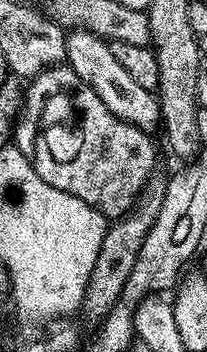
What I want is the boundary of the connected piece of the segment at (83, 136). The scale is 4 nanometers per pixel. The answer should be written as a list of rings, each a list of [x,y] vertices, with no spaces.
[[[80,89],[74,95],[74,111],[80,114],[80,128],[72,132],[68,125],[47,129],[47,139],[60,141],[61,153],[54,167],[40,167],[38,177],[46,185],[54,185],[101,211],[109,220],[115,221],[135,204],[138,196],[153,178],[156,167],[156,147],[147,130],[136,127],[115,116],[103,104],[98,93]]]

